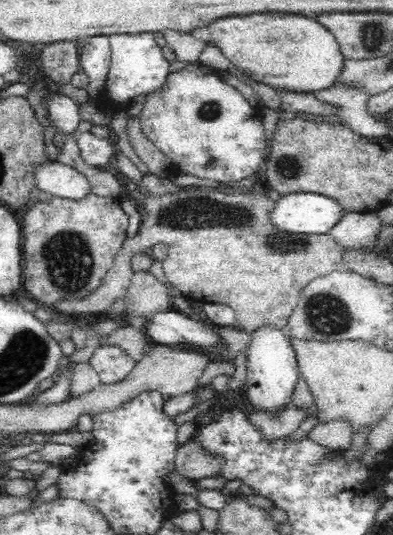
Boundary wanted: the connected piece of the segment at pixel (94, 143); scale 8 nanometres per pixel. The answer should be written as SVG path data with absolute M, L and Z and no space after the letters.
M88 130L75 134L80 155L89 165L104 166L115 157L115 145L110 138L97 137L95 132Z

